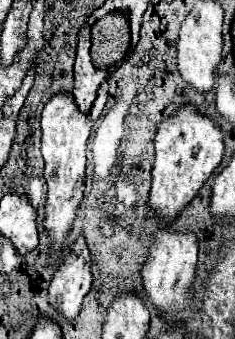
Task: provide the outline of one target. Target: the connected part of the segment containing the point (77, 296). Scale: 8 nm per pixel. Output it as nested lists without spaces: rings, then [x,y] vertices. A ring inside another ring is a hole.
[[[79,237],[71,253],[55,271],[53,281],[49,285],[49,305],[61,311],[61,315],[69,321],[77,319],[77,315],[81,313],[83,297],[91,289],[89,263],[89,249],[85,245],[85,239]]]

